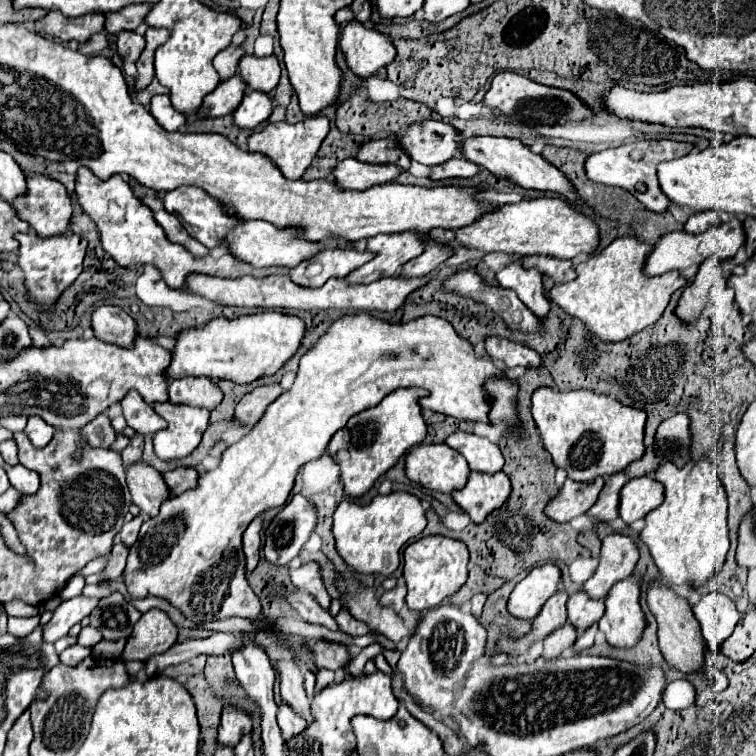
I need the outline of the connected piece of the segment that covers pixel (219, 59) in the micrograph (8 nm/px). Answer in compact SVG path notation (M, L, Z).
M229 46L225 50L221 50L215 58L213 58L213 66L215 70L219 72L221 80L233 76L237 72L237 64L239 60L245 56L245 50L243 48L235 48L235 46Z

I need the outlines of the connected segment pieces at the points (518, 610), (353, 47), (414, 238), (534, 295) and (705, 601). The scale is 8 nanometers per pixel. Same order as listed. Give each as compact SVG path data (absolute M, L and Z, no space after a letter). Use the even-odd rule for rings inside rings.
M555 564L533 568L511 592L507 608L509 614L521 620L533 620L549 596L559 590L561 572Z
M355 20L343 28L339 46L349 70L361 80L377 76L377 72L389 66L395 58L395 46L389 36L375 32L369 24L355 24Z
M403 232L403 234L379 234L369 238L367 250L375 254L371 262L351 272L345 280L349 284L369 284L379 278L395 276L399 268L411 258L423 254L427 238L421 232Z
M515 260L511 264L507 264L503 270L497 272L497 282L507 288L513 290L519 300L533 310L539 318L547 316L549 312L549 302L543 296L543 288L541 288L541 274L535 268L523 268L521 260Z
M709 592L693 606L693 616L701 626L701 634L707 642L707 648L717 654L723 642L731 636L733 628L739 622L739 612L735 604L719 592Z

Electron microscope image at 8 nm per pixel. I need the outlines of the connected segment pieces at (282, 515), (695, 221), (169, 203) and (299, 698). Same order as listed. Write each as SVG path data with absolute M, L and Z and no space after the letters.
M295 494L265 530L265 560L275 566L289 564L301 552L315 524L317 514L313 504L301 494Z
M695 212L695 214L691 214L691 218L687 220L685 230L687 230L687 232L693 232L693 234L701 234L701 232L705 232L709 226L719 224L719 222L721 222L721 218L719 218L717 212Z
M195 186L175 188L175 190L171 190L171 192L165 194L163 202L165 202L165 210L171 212L171 214L175 214L175 216L181 220L183 228L187 230L187 234L193 236L195 240L199 240L199 242L201 242L203 246L207 246L211 252L215 252L215 250L221 246L225 234L227 234L231 228L235 228L239 222L243 222L243 220L239 220L239 218L235 218L235 216L227 216L227 214L223 212L223 206L221 206L215 198L211 198L207 192L203 192L201 188L195 188Z
M279 660L277 662L277 670L281 674L281 698L287 706L291 706L295 710L295 714L299 714L301 718L305 718L309 724L313 720L311 716L311 704L309 704L309 698L305 694L305 688L303 688L303 676L299 672L299 666L295 664L295 660L289 660L283 662Z

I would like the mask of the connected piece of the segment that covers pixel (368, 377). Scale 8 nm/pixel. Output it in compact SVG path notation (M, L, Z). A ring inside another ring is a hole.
M365 312L341 316L331 324L331 328L327 328L317 344L303 354L293 386L267 408L267 412L247 436L243 436L237 444L229 446L223 452L219 466L201 474L193 490L165 500L161 504L161 512L143 522L137 542L129 548L129 558L123 572L123 582L129 594L133 598L165 598L175 608L179 608L187 620L195 624L231 616L247 618L251 622L263 622L259 620L261 602L253 594L245 578L241 536L255 516L287 502L287 496L295 484L297 470L309 460L321 458L331 436L341 430L351 416L377 406L387 394L391 394L391 390L397 388L425 388L429 390L429 396L421 398L423 408L457 420L491 424L491 408L487 402L485 382L499 376L503 376L503 370L487 354L475 356L473 346L463 340L443 318L421 316L407 324L389 324Z

